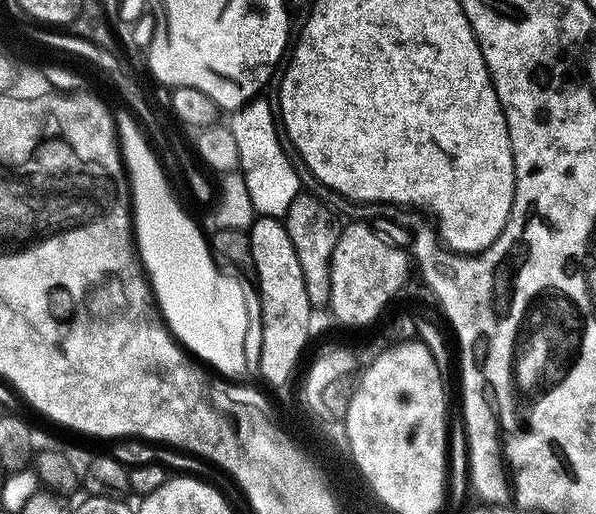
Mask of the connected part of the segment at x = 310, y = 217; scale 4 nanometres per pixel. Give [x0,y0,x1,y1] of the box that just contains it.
[284,194,340,309]

